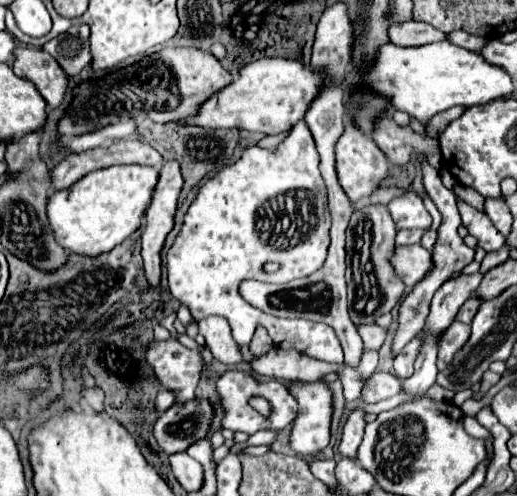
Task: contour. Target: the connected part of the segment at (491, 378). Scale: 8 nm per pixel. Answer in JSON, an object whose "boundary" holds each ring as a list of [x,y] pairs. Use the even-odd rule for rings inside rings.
{"boundary":[[[490,370],[486,371],[482,377],[480,390],[479,392],[472,394],[472,399],[479,401],[487,393],[487,391],[493,385],[495,385],[500,379],[501,379],[501,376],[498,376],[498,374]]]}

